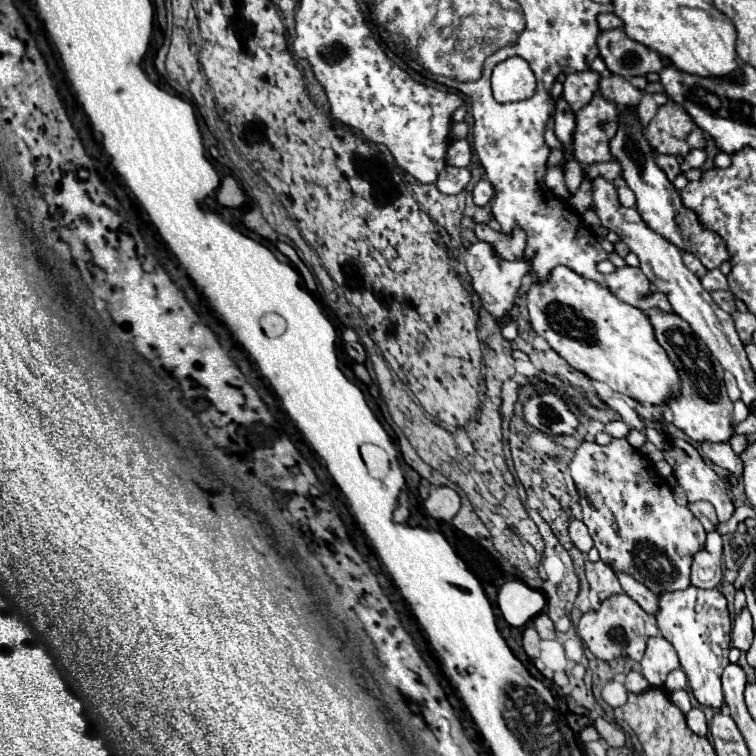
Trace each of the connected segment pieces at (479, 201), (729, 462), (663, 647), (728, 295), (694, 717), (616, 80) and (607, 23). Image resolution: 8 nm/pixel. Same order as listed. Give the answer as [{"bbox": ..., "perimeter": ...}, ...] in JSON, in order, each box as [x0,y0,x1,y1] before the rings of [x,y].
[{"bbox":[472,180,494,206],"perimeter":[[[480,180],[472,192],[472,200],[476,206],[486,206],[494,196],[494,190],[490,188],[490,182],[488,180]]]},{"bbox":[698,442,742,476],"perimeter":[[[698,442],[698,450],[708,462],[712,462],[720,468],[726,468],[734,476],[742,474],[742,462],[738,460],[738,454],[732,452],[730,444],[726,444],[726,442],[716,442],[716,444],[714,442]]]},{"bbox":[640,636,680,686],"perimeter":[[[662,636],[650,638],[650,644],[648,644],[646,654],[640,664],[642,664],[644,678],[652,686],[662,686],[666,682],[666,676],[672,670],[680,668],[680,662],[678,662],[678,656],[676,656],[672,644]]]},{"bbox":[712,290,736,314],"perimeter":[[[718,290],[718,292],[712,292],[712,300],[728,314],[736,312],[736,304],[734,304],[734,294],[730,290]]]},{"bbox":[686,708,708,736],"perimeter":[[[690,708],[690,712],[686,714],[686,722],[688,722],[688,728],[692,732],[696,732],[698,736],[706,736],[708,734],[708,724],[706,724],[704,712],[700,708]]]},{"bbox":[598,74,644,108],"perimeter":[[[604,74],[600,78],[598,88],[600,88],[602,98],[606,98],[608,102],[612,102],[616,106],[634,106],[636,108],[638,100],[644,94],[638,88],[634,88],[626,78],[614,76],[614,74]]]},{"bbox":[598,14,622,30],"perimeter":[[[600,14],[600,16],[598,16],[598,26],[600,26],[600,30],[622,28],[622,20],[620,20],[616,14]]]}]

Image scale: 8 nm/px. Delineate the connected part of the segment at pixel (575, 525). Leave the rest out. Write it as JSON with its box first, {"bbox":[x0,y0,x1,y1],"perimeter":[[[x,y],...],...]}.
{"bbox":[568,520,594,552],"perimeter":[[[570,520],[568,534],[570,534],[570,540],[574,542],[574,546],[576,546],[580,552],[588,552],[588,550],[594,546],[592,540],[590,540],[590,534],[586,532],[586,526],[582,524],[582,520]]]}

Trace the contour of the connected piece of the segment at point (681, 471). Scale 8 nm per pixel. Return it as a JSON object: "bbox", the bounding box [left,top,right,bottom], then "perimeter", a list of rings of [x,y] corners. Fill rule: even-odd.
{"bbox":[664,440,734,520],"perimeter":[[[674,440],[670,450],[664,452],[664,458],[672,464],[680,486],[688,494],[690,504],[708,500],[716,508],[718,520],[730,520],[734,504],[730,494],[722,486],[724,480],[716,476],[710,466],[706,466],[706,462],[692,444],[684,440]]]}

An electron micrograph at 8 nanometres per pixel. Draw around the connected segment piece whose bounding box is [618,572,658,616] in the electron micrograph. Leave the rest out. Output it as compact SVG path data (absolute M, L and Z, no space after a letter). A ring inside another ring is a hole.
M624 572L618 574L618 580L620 580L624 592L626 592L630 598L634 598L644 612L648 612L650 616L654 616L654 614L658 612L658 598L656 598L644 584L640 584L638 580L634 580L632 576L626 576Z

